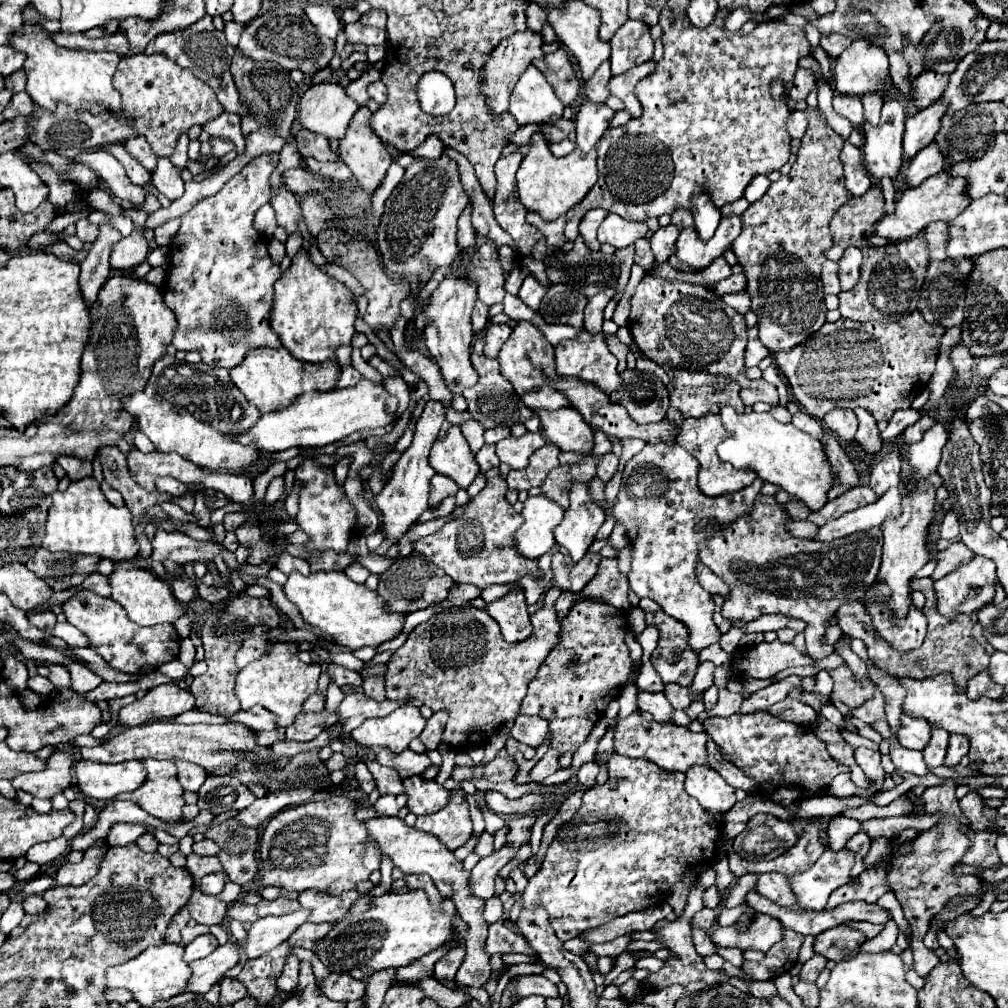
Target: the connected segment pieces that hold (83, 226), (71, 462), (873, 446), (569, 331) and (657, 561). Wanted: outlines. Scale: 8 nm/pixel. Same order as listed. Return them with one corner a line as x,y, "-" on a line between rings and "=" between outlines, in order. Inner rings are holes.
84,217
84,219
80,219
80,221
76,223
76,235
78,235
82,241
92,243
92,241
96,241
96,235
98,235
98,225
90,223
90,221
=
60,455
60,457
56,459
56,463
66,471
66,475
70,477
70,481
80,481
80,479
92,475
92,463
80,459
80,457
=
856,407
854,413
858,417
856,443
860,443
868,453
878,453
882,449
882,441
880,441
880,431
876,427
874,417
862,407
=
536,323
536,327
544,333
544,337
556,347
564,339
574,339
578,335
578,329
572,325
550,325
550,323
=
648,443
640,453
636,453
624,467
622,487
614,505
604,499
604,481
594,477
588,483
590,497
612,515
616,523
626,527
626,537
632,549
632,569
630,569
630,589
638,597
650,597
656,601
664,613
684,623
690,631
688,643
694,653
716,643
722,633
712,623
714,601
712,595
698,583
696,565
700,563
698,545
712,537
716,531
728,529
742,515
754,509
754,501
764,485
760,477
752,481
740,493
730,493
728,497
704,497
697,486
699,463
678,443
-
702,519
712,519
714,525
704,531
694,531

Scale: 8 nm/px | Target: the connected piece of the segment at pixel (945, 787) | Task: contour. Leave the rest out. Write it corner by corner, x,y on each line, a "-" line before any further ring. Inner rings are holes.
946,779
942,785
928,787
922,795
925,811
929,814
938,812
942,815
942,819
934,827
918,833
914,839
906,841
906,843
892,843
882,861
888,883
890,883
892,891
896,893
896,899
900,901
900,905
904,909
904,917
908,919
910,929
912,929
910,949
914,953
914,969
918,971
920,977
926,977
940,963
940,959
930,949
926,949
922,943
934,915
942,911
942,907
946,905
948,899
952,899
956,895
976,895
982,885
978,877
968,877
968,875
952,877
952,873
948,873
948,869
952,869
952,865
960,863
960,859
970,849
970,835
962,831
962,827
964,827
964,823
960,821
962,811
958,807
958,799
956,799
954,791
956,791
954,779

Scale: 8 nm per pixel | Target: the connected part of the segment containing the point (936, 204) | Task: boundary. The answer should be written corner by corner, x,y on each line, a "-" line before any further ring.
942,171
936,177
930,177
928,181
924,181
916,189
906,189
896,199
894,213
884,215
876,223
874,233
878,237
888,239
888,241
904,241
904,239
910,239
910,237
922,233
932,221
952,221
970,203
970,201
964,201
964,197
960,197
960,189
964,189
964,181
950,181
948,183
946,171

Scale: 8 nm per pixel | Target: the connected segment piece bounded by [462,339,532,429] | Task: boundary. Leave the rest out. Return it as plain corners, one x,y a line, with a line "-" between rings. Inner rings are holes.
476,339
472,345
472,367
478,371
480,379
476,385
464,389
464,397
468,403
468,413
480,421
486,429
490,427
512,427
514,423
524,423
526,419
532,417
532,411
526,409
526,405
516,397
516,391
512,389
512,385
500,375
500,365
498,359
488,359
482,355
482,347
484,347
484,339

